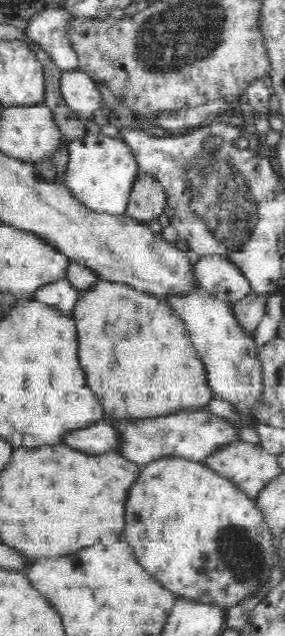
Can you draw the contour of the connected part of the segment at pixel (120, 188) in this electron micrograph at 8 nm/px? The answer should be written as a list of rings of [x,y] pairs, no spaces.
[[[103,129],[99,133],[86,132],[83,137],[71,140],[68,145],[68,168],[66,171],[66,186],[81,203],[93,211],[115,214],[125,214],[129,205],[133,184],[140,174],[136,154],[113,130]]]

